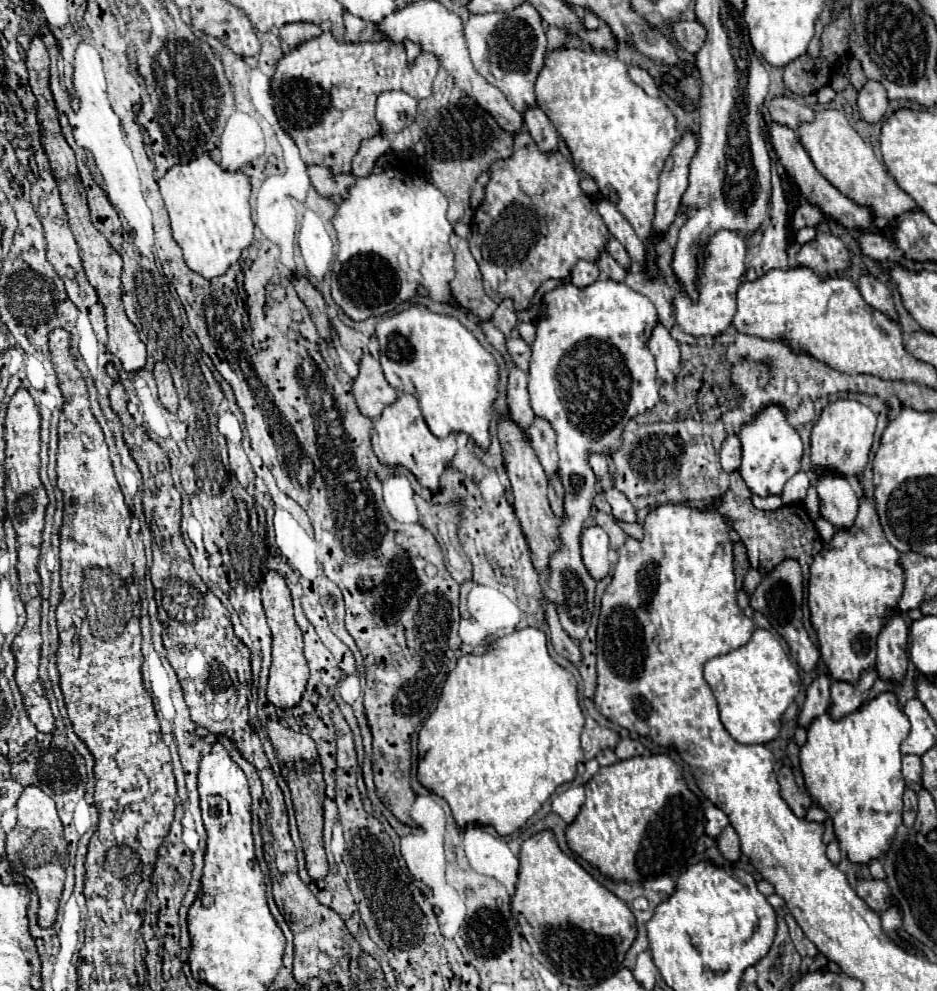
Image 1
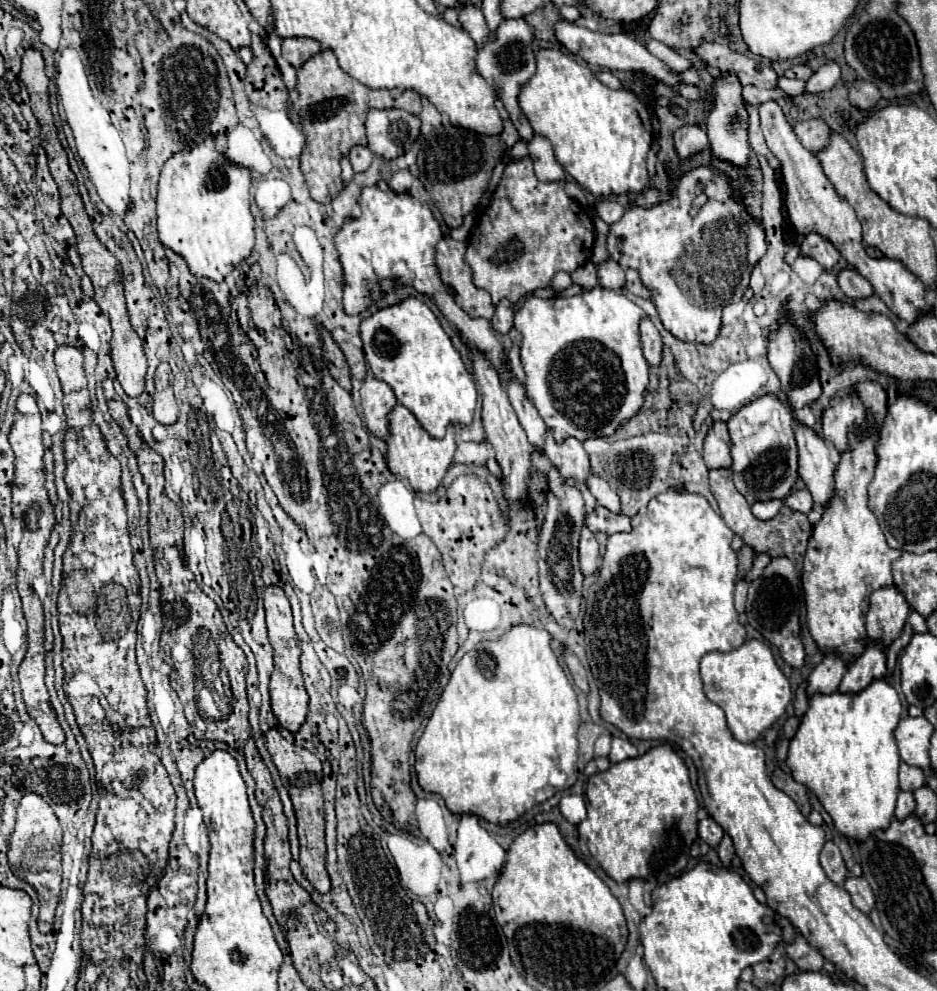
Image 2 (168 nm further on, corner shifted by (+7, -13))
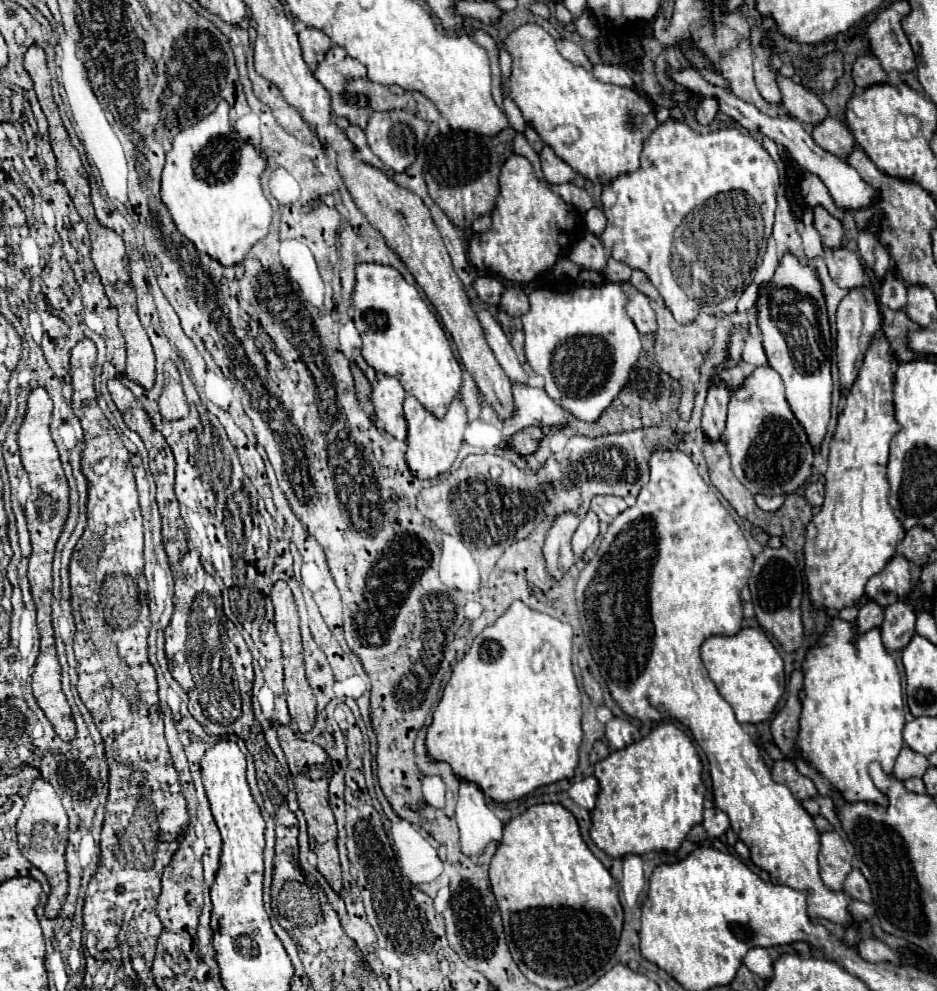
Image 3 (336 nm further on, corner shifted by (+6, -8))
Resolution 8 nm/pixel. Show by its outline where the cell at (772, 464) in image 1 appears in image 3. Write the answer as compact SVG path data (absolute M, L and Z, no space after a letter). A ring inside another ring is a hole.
M767 364L759 366L745 386L731 394L723 442L729 450L737 480L751 494L791 494L811 476L811 444L785 400L783 380Z

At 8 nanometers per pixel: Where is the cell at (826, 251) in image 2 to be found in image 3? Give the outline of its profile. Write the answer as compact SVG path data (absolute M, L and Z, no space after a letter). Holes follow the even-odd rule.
M817 206L813 210L815 214L815 220L813 220L813 226L817 228L819 236L821 236L821 242L823 242L823 248L839 248L841 242L843 242L843 226L837 218L833 218L823 206Z

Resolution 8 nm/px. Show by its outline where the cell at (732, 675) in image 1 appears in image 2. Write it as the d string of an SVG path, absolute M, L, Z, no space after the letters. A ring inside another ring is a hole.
M746 639L738 649L728 653L712 651L700 663L704 693L726 713L732 735L742 743L756 741L766 727L772 727L792 701L790 683L778 669L770 647L758 639Z

